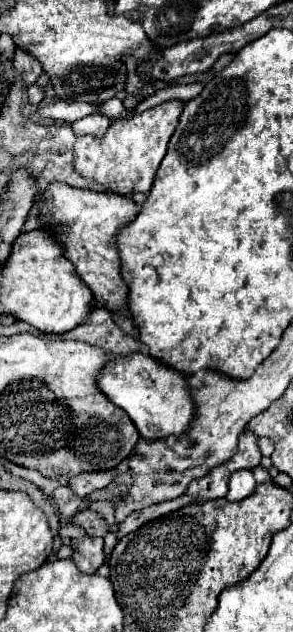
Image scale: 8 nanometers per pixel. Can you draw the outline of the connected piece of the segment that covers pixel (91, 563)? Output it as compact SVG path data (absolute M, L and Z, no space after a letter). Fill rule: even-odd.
M68 523L60 529L62 543L72 547L72 561L76 561L78 569L82 573L96 573L98 567L104 563L104 551L102 551L102 537L90 537L84 533L84 529Z

